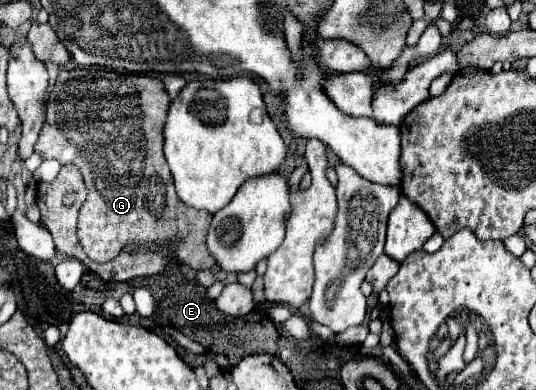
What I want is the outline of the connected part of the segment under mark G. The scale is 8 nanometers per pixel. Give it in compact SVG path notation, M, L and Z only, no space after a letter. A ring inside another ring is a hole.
M77 67L71 71L63 69L49 93L45 103L47 115L35 143L35 153L43 159L57 159L59 163L73 163L79 167L87 187L87 199L79 209L77 237L83 251L93 261L115 259L127 243L157 243L171 245L177 257L193 269L215 267L215 257L205 245L213 215L207 211L195 211L179 201L173 177L163 157L161 129L169 103L171 99L161 79L103 71L97 67Z

